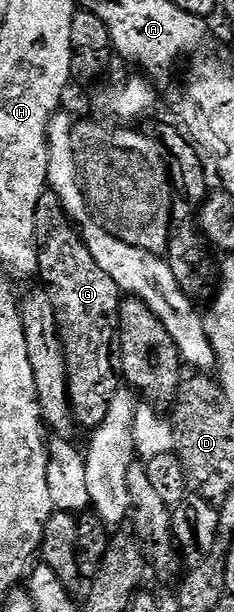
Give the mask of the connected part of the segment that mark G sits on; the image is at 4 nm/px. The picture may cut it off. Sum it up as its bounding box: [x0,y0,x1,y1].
[36,189,122,429]

